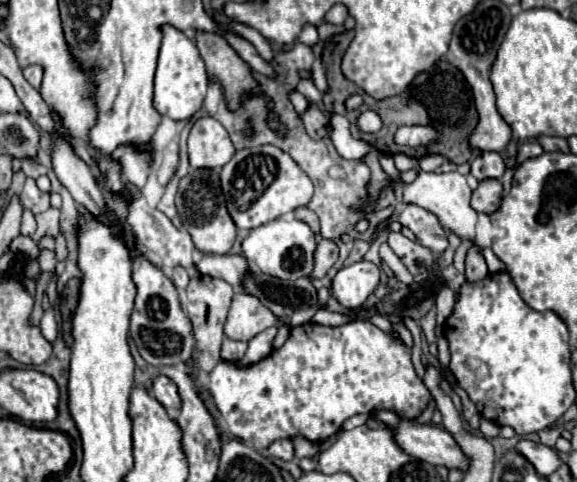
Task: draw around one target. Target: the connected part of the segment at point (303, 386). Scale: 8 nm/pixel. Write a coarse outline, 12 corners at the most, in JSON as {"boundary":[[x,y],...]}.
{"boundary":[[377,325],[291,327],[209,393],[259,451],[325,441],[357,413],[431,399]]}

